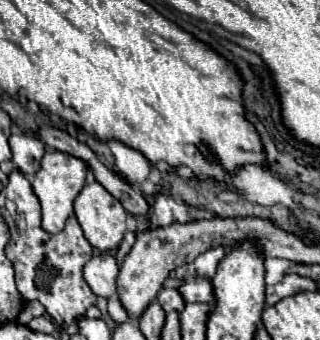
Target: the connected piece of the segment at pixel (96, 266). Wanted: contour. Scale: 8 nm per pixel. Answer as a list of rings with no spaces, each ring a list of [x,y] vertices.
[[[102,253],[94,255],[86,265],[84,265],[84,281],[88,287],[100,295],[100,297],[116,297],[116,277],[118,277],[118,263],[114,255]]]

